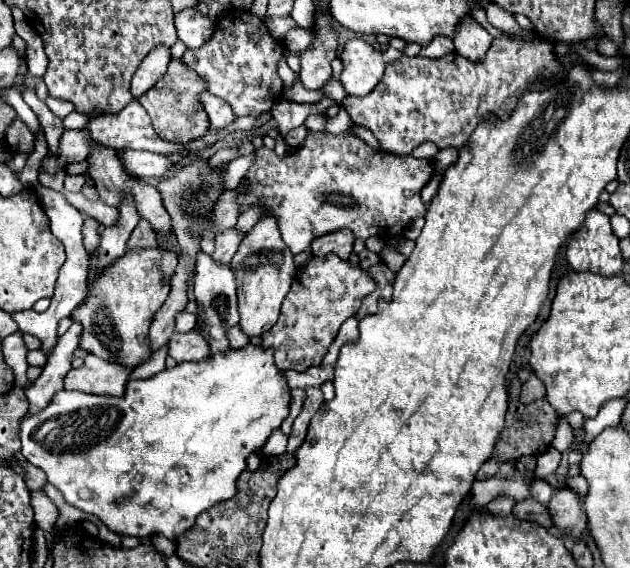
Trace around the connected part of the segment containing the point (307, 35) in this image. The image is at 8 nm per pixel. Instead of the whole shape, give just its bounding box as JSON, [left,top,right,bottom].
[285,27,315,53]

